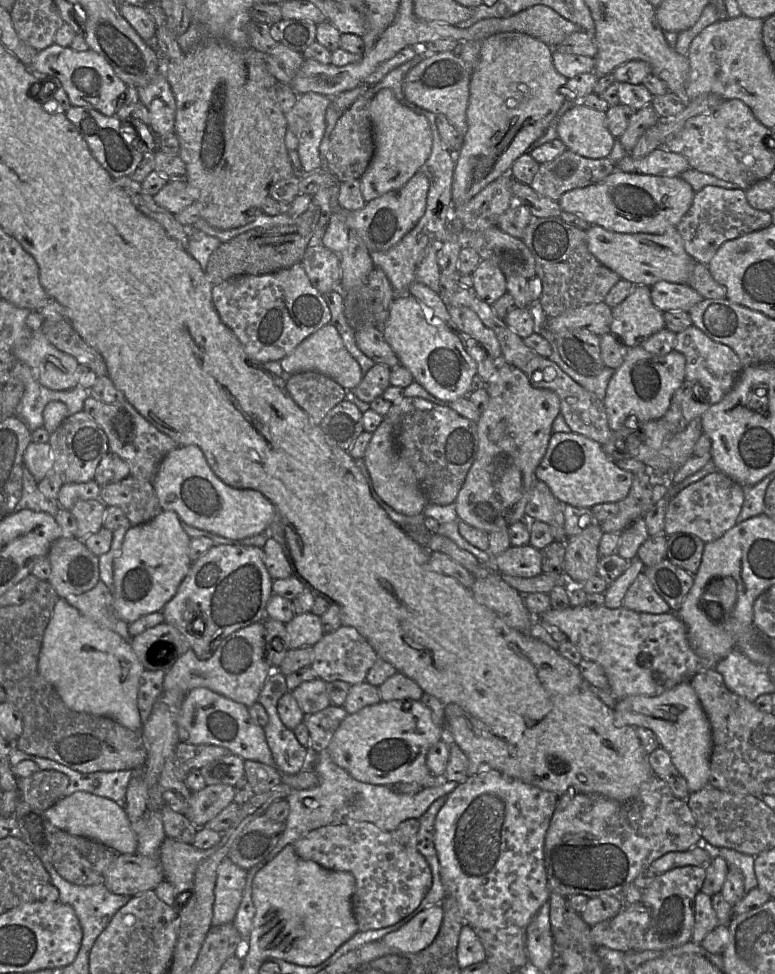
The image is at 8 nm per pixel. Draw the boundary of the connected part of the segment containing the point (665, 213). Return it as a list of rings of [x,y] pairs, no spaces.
[[[615,166],[615,172],[603,181],[570,190],[561,196],[558,203],[564,211],[577,215],[590,225],[626,234],[661,235],[679,224],[691,208],[694,196],[695,191],[680,176],[627,173]]]

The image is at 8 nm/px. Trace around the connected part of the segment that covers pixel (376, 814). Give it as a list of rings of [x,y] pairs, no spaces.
[[[327,750],[318,752],[313,770],[319,776],[319,784],[310,789],[292,790],[285,798],[290,809],[283,833],[269,855],[247,871],[246,886],[233,922],[244,939],[251,932],[255,915],[252,900],[253,879],[256,873],[286,845],[293,844],[313,829],[343,821],[370,822],[384,831],[393,831],[404,820],[410,818],[419,819],[437,798],[447,796],[458,785],[456,781],[442,780],[434,786],[421,788],[414,794],[402,794],[392,786],[370,784],[356,780],[332,760]]]

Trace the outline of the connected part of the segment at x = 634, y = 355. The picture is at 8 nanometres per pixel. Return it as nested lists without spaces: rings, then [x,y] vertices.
[[[641,346],[628,348],[624,362],[610,379],[603,400],[610,429],[618,431],[627,418],[636,418],[631,420],[640,422],[662,418],[671,404],[673,394],[685,381],[685,368],[685,356],[674,349],[665,355],[655,355]]]

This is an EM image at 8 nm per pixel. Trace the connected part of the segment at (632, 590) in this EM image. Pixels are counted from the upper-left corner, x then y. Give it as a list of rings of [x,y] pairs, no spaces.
[[[641,572],[628,588],[622,607],[650,614],[664,614],[671,611],[669,605],[654,590],[644,572]]]

